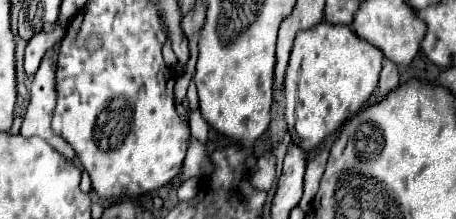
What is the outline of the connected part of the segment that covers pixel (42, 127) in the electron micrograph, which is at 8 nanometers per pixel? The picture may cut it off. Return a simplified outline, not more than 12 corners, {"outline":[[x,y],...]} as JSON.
{"outline":[[57,49],[33,75],[31,99],[21,125],[23,137],[45,137],[61,155],[73,147],[51,129],[57,105]]}

